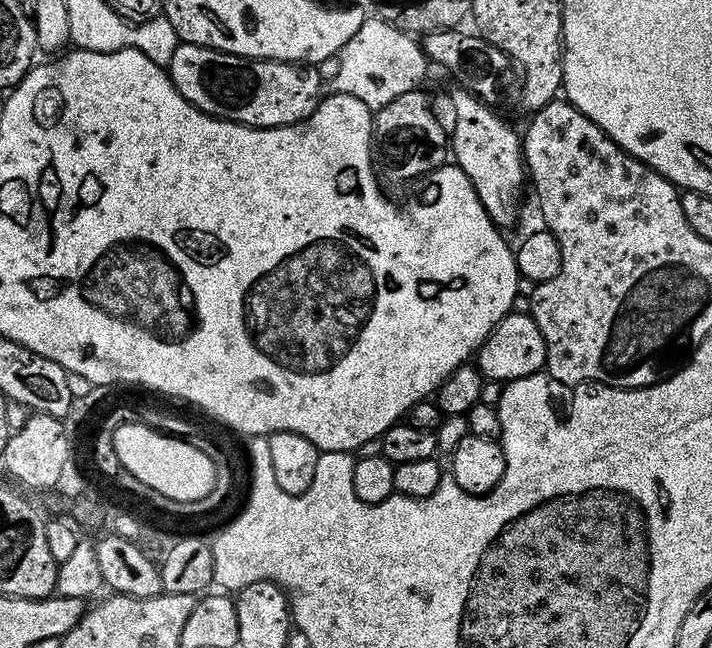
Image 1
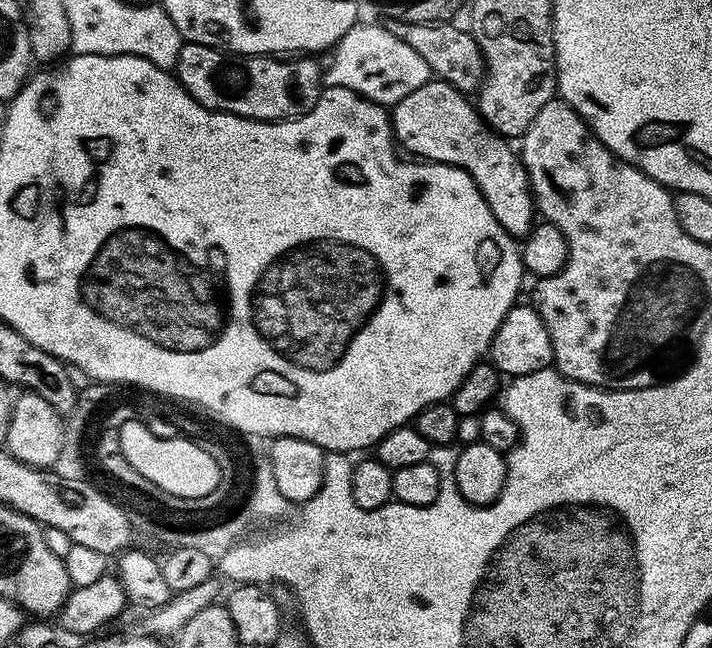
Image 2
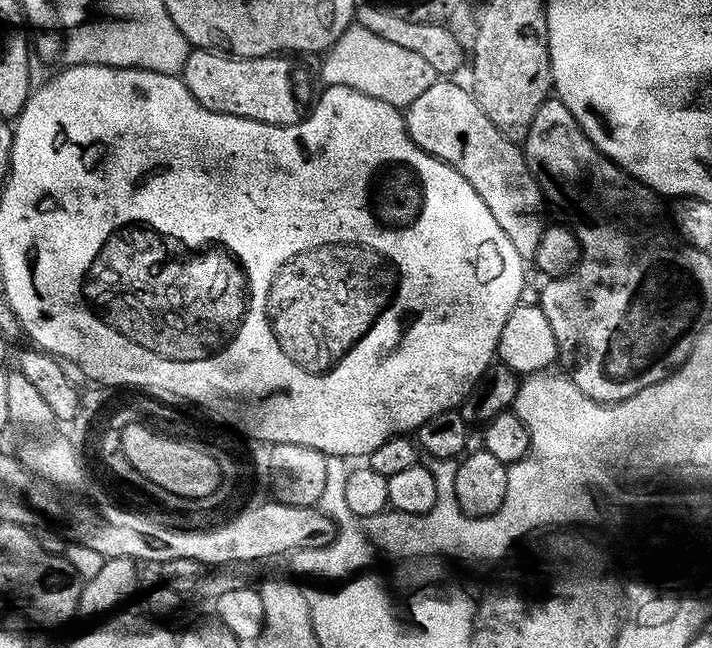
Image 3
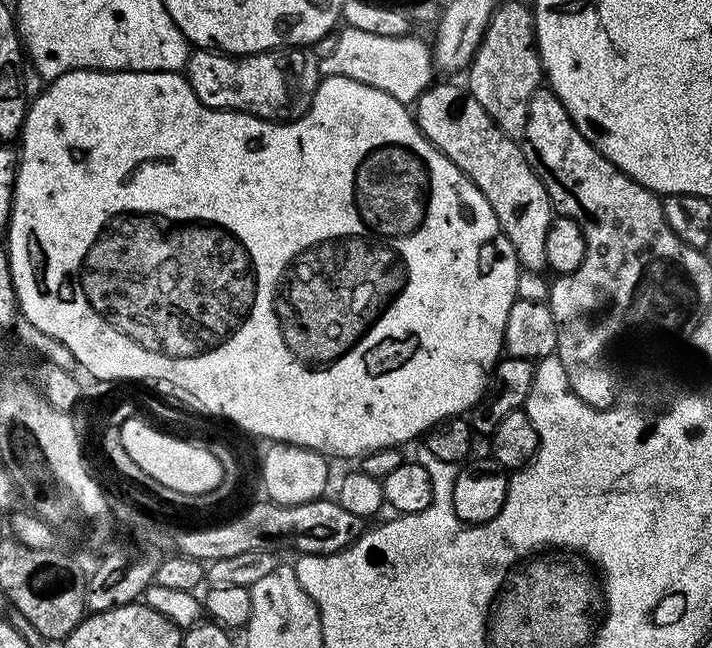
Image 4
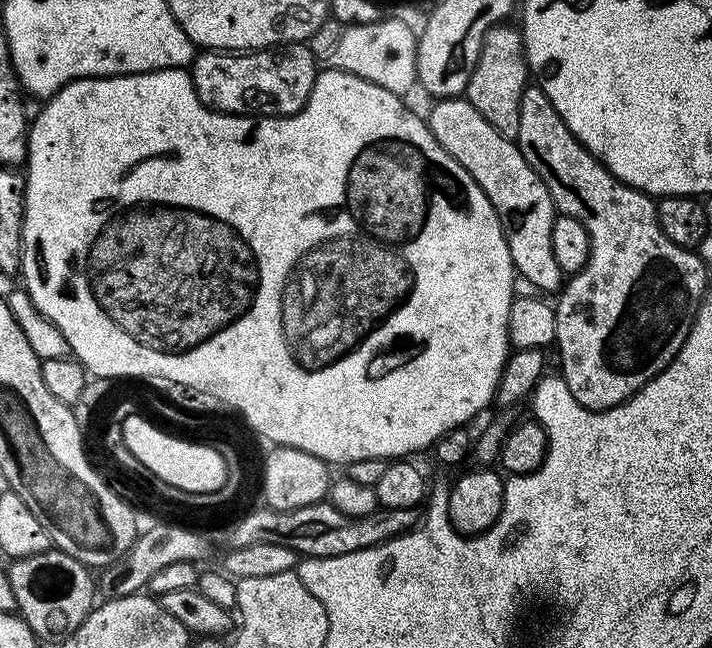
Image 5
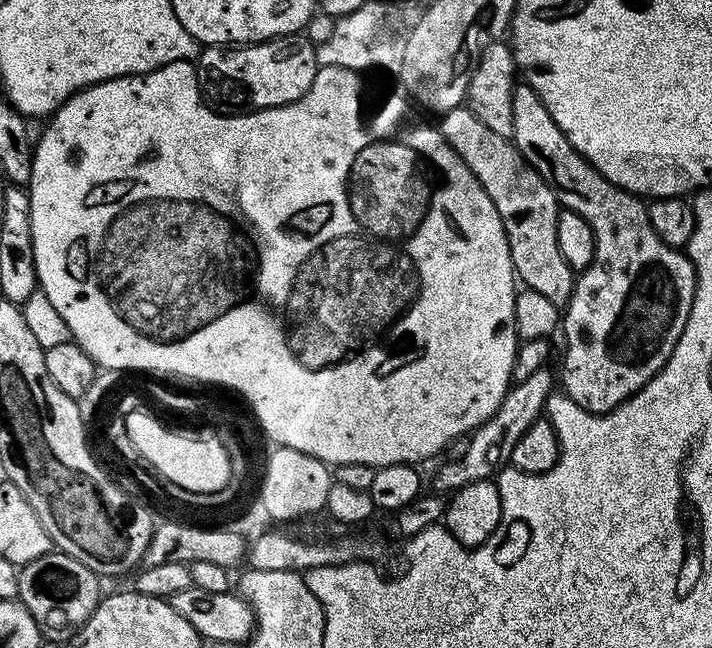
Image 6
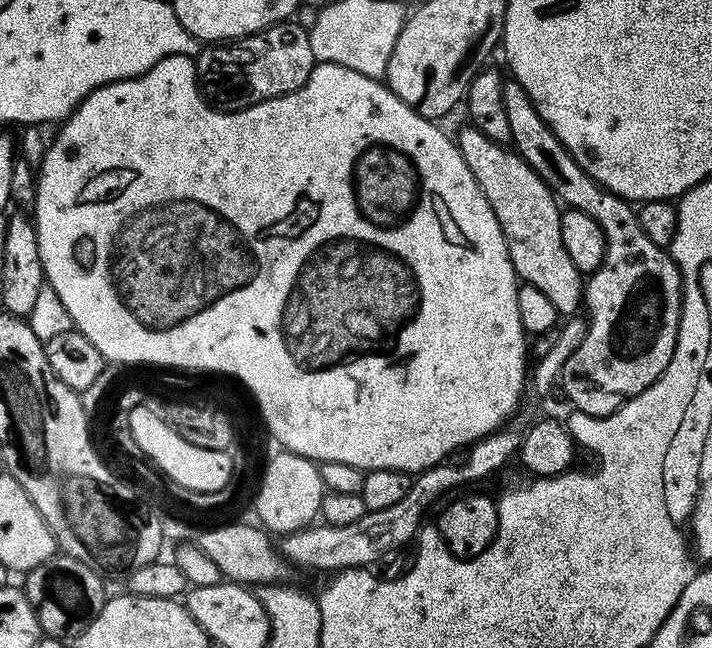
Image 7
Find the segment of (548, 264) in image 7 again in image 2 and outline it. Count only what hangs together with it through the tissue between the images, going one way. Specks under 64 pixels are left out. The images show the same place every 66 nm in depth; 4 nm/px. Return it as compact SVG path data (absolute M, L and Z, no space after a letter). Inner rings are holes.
M430 79L402 102L391 105L392 134L399 147L413 157L429 162L453 164L466 172L484 196L494 218L513 238L527 237L538 216L532 183L517 149L495 133L480 117L477 105L445 80Z

